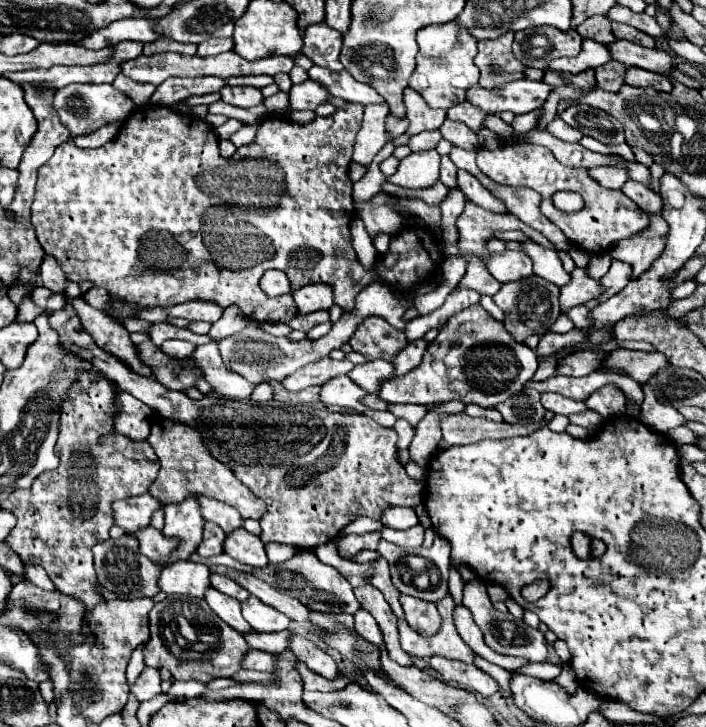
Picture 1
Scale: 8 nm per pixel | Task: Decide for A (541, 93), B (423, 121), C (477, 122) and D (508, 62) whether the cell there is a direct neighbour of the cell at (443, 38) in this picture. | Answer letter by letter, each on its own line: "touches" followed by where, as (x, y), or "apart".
A: touches (469, 88)
B: touches (425, 100)
C: touches (456, 104)
D: touches (475, 64)

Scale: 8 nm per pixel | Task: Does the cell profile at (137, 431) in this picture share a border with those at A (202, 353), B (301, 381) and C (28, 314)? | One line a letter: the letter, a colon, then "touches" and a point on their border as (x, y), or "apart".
A: apart
B: apart
C: apart

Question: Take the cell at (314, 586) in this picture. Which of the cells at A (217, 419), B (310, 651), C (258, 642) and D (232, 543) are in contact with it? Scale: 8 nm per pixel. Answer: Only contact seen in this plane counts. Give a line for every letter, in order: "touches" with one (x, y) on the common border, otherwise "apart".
A: touches (306, 549)
B: apart
C: apart
D: touches (259, 567)

